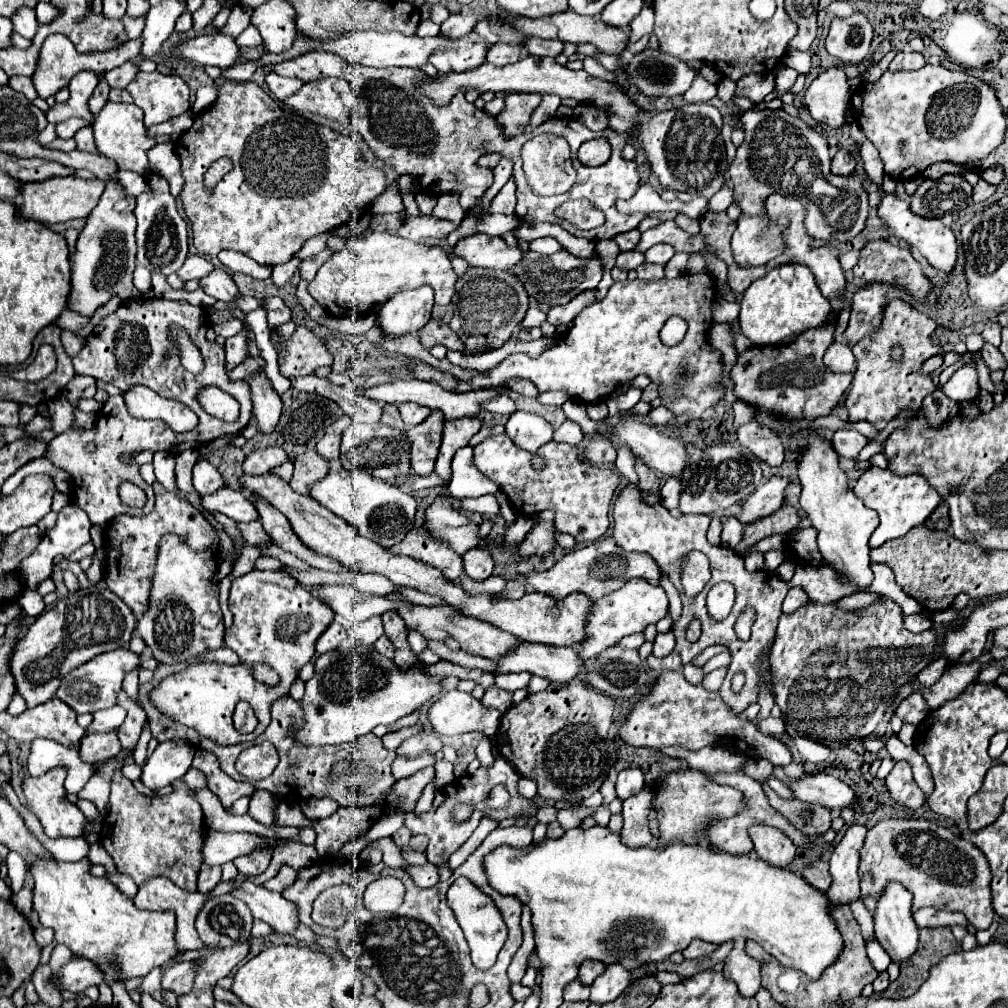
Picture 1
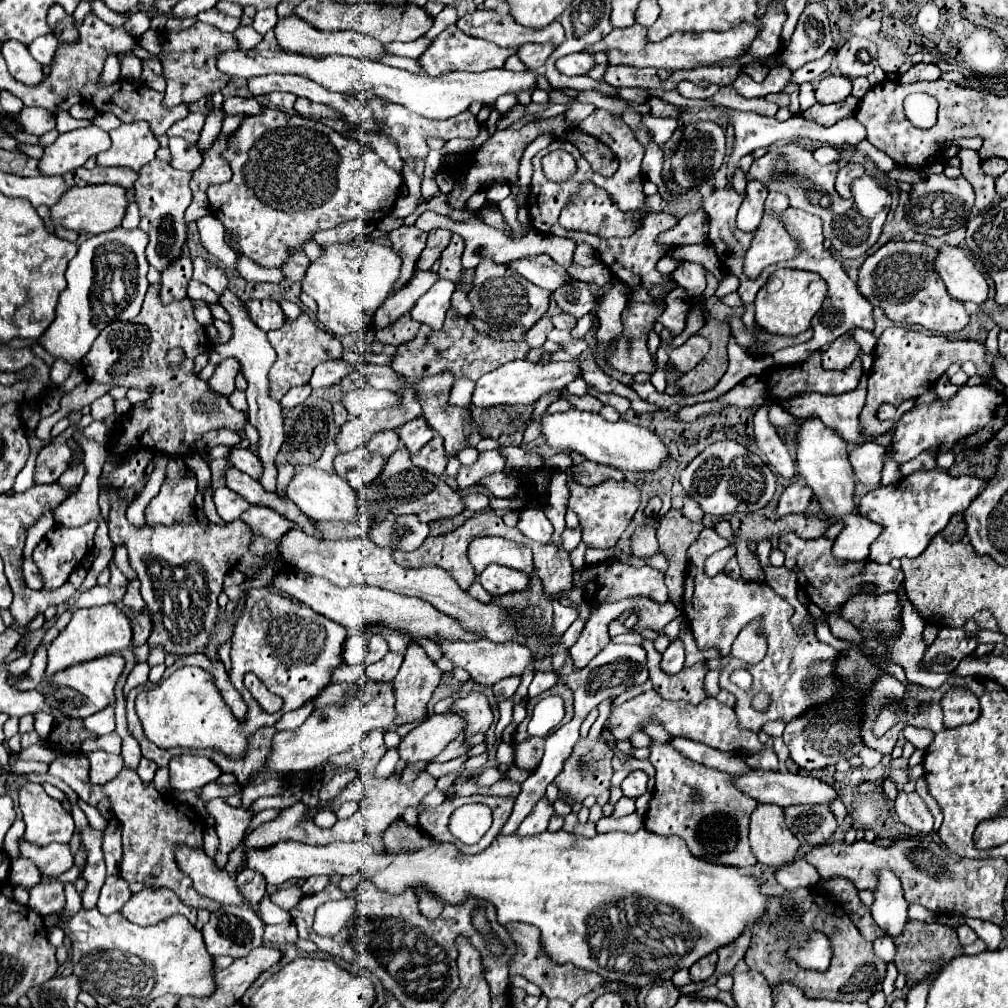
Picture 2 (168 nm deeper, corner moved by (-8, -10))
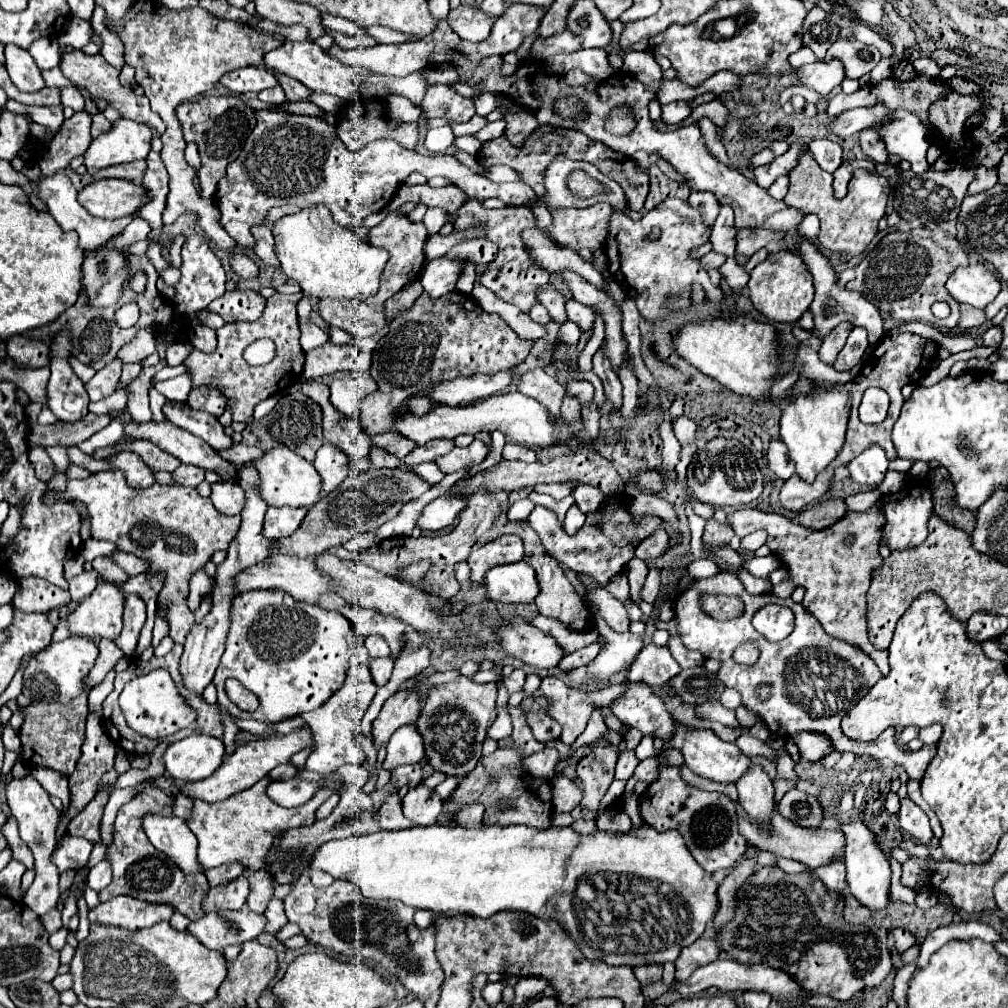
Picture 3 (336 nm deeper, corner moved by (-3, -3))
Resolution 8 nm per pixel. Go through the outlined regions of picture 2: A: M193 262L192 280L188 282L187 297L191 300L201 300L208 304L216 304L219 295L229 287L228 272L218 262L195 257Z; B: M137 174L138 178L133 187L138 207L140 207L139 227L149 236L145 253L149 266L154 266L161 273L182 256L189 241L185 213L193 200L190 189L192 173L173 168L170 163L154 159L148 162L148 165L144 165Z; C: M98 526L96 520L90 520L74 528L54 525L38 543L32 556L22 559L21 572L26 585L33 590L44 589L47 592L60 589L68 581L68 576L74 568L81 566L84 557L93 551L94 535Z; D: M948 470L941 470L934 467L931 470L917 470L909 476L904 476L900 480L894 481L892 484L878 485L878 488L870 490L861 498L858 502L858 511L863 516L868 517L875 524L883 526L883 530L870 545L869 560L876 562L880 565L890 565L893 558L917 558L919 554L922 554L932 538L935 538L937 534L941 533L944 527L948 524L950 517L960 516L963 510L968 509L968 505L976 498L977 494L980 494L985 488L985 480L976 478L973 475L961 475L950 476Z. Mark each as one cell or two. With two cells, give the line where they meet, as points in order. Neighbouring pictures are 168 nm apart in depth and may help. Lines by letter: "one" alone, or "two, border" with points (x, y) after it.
A: two, border (193, 279), (204, 283), (218, 295)
B: one
C: two, border (31, 557), (38, 568), (43, 588)
D: one

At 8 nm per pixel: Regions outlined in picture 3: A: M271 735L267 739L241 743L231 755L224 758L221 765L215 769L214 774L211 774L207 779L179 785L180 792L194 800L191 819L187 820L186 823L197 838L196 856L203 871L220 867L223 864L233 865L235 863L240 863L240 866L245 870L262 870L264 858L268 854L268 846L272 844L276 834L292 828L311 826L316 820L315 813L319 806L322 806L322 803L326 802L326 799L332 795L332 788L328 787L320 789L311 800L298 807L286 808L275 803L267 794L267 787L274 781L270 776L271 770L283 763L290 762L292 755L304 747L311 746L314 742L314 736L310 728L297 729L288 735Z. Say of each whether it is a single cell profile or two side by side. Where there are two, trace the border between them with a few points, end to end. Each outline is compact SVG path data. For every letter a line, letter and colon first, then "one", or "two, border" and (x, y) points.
A: two, border (269, 775), (264, 775), (248, 788), (221, 801), (194, 800)

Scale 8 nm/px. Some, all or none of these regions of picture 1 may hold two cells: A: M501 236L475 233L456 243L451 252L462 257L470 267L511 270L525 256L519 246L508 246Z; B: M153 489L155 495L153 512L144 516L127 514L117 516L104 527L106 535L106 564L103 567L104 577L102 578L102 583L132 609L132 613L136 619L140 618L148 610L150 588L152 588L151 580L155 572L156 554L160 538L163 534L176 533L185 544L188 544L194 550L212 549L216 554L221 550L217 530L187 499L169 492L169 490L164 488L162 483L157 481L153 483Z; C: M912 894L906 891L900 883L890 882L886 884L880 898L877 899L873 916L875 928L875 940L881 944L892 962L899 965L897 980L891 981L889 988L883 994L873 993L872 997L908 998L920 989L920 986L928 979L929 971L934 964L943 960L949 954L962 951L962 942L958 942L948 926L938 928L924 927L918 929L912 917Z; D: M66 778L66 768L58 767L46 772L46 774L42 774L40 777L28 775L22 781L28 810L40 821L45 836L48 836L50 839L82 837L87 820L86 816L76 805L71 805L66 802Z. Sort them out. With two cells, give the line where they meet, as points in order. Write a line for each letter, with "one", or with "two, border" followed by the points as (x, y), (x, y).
A: one
B: one
C: two, border (919, 929), (915, 950), (899, 965)
D: one

